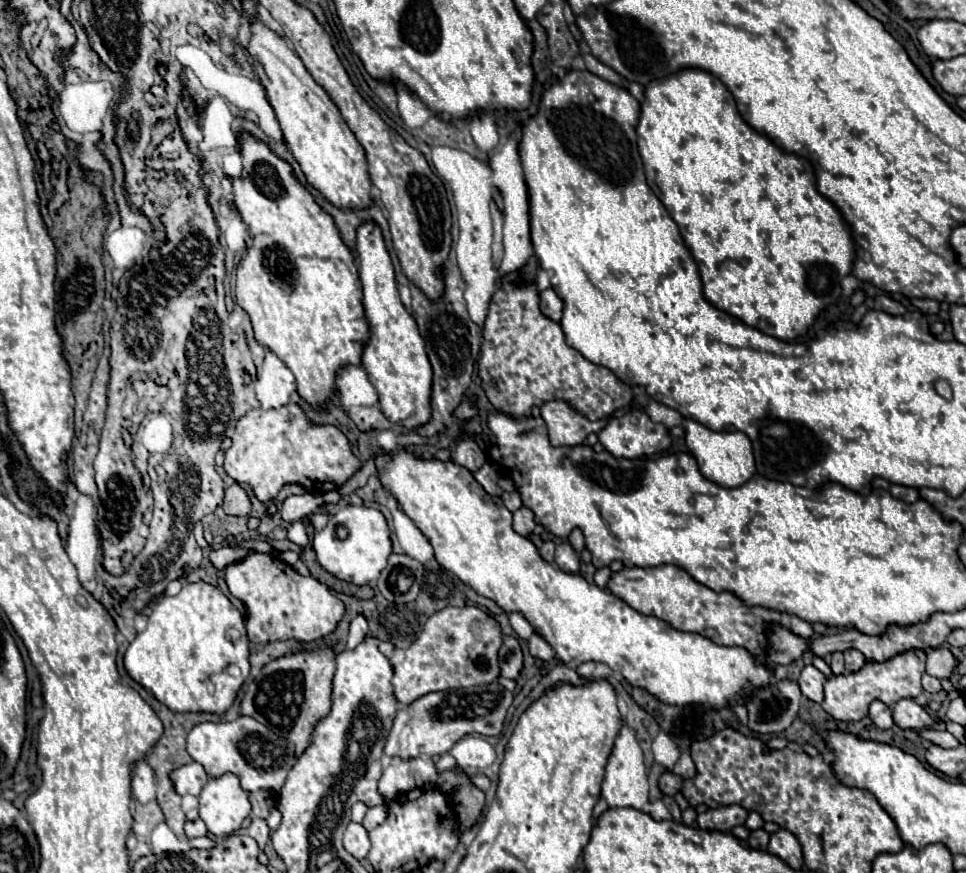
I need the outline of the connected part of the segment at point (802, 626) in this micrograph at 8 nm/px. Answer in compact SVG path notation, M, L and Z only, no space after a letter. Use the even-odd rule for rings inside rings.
M782 613L782 623L784 623L788 629L792 629L796 635L800 635L800 637L812 637L812 635L814 635L812 625L810 625L808 621L802 621L802 619L796 617L796 615Z

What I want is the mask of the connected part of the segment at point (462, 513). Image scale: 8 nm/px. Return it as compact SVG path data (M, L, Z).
M404 449L390 455L376 455L376 467L382 485L396 497L400 509L432 543L436 561L444 569L452 571L462 583L470 585L478 595L492 599L504 613L522 613L534 627L534 631L548 641L548 645L556 653L556 661L564 667L576 669L584 661L604 663L612 671L622 673L622 677L632 687L646 689L662 703L700 703L712 711L724 709L732 701L746 705L758 689L772 683L774 671L760 663L744 647L724 647L698 633L676 631L656 617L634 611L616 595L588 583L582 575L566 573L554 563L544 561L536 545L528 537L522 537L512 529L512 513L502 505L498 497L490 497L468 469L452 461L416 459Z

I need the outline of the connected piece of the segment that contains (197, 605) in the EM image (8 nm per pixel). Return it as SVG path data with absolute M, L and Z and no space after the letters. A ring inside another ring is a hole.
M196 581L184 583L178 595L162 597L156 603L146 629L130 643L124 667L168 709L222 715L250 673L248 655L244 617L218 587Z

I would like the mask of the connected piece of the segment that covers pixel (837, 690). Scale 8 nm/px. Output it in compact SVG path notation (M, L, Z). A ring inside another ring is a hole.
M910 649L894 655L886 661L868 661L860 671L834 675L824 685L824 711L840 721L860 721L868 715L868 707L874 699L880 699L892 707L898 699L914 699L922 693L922 673L926 667L926 653L920 649Z

